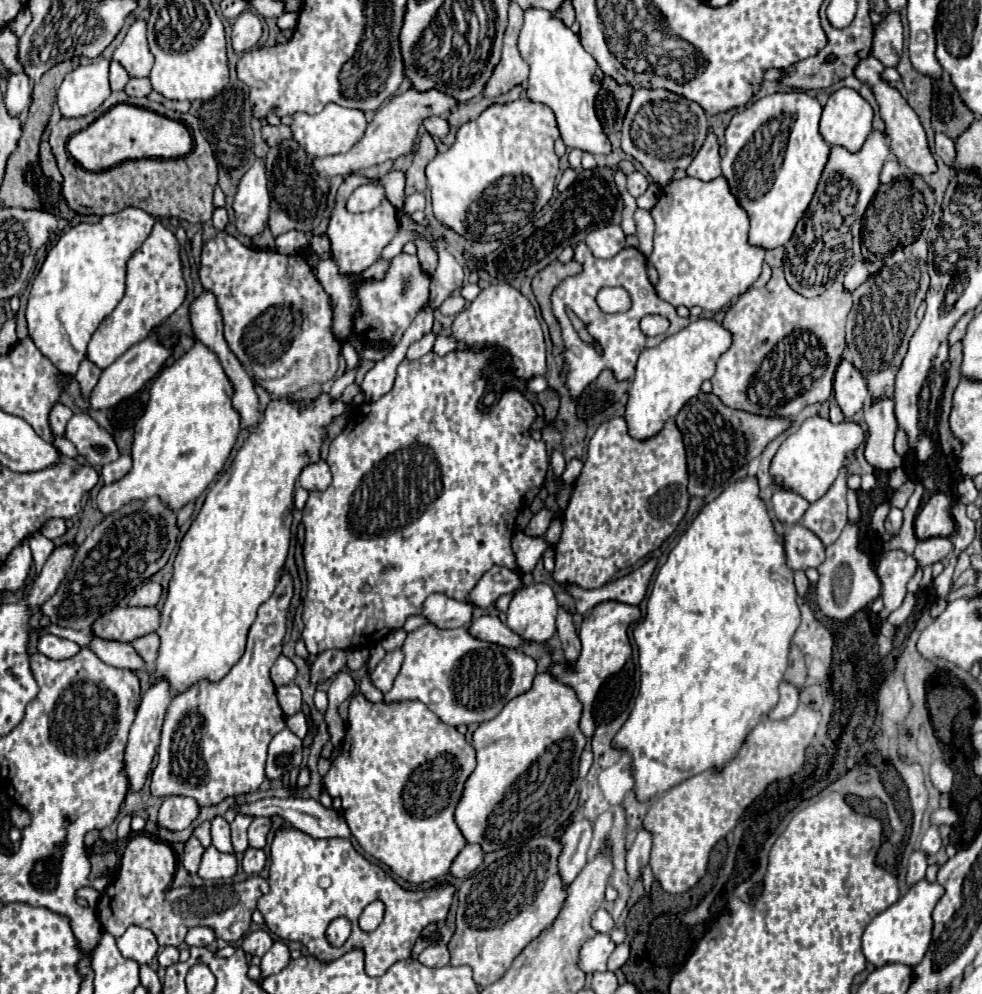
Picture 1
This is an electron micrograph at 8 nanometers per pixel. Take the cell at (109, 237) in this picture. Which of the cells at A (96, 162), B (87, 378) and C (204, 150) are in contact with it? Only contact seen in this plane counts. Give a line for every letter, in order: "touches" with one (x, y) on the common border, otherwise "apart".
A: apart
B: touches (79, 367)
C: touches (133, 207)

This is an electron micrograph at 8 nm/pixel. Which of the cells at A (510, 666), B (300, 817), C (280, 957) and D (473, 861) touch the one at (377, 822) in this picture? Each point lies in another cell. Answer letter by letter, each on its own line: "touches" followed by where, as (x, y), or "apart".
A: touches (425, 705)
B: touches (346, 823)
C: apart
D: touches (455, 857)

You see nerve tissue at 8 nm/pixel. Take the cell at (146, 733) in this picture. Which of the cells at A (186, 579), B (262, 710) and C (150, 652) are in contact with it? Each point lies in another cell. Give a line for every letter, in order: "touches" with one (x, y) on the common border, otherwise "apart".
A: touches (167, 681)
B: touches (162, 722)
C: apart

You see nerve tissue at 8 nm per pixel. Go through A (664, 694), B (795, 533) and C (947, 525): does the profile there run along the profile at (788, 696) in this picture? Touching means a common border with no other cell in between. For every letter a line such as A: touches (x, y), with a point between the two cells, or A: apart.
A: touches (778, 697)
B: apart
C: apart

